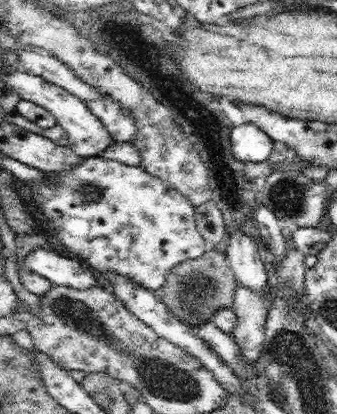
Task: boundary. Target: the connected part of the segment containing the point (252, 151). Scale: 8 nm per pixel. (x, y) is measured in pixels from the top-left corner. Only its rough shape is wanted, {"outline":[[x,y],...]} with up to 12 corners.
{"outline":[[252,123],[230,131],[234,158],[263,162],[273,140]]}

